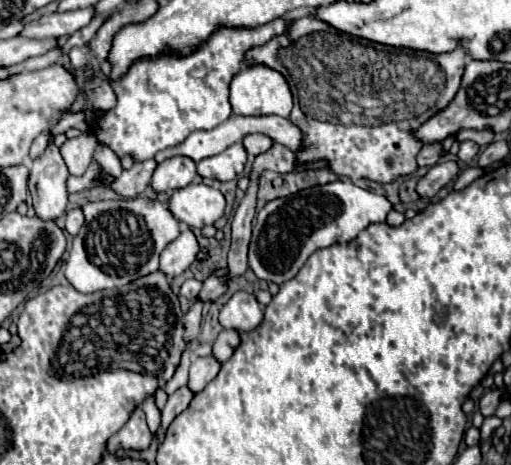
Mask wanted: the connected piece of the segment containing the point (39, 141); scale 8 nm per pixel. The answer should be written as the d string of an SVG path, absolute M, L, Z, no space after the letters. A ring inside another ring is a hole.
M41 133L41 135L33 141L31 151L29 151L29 157L31 157L31 159L37 159L37 157L47 149L47 143L49 143L49 141L51 141L49 133Z

